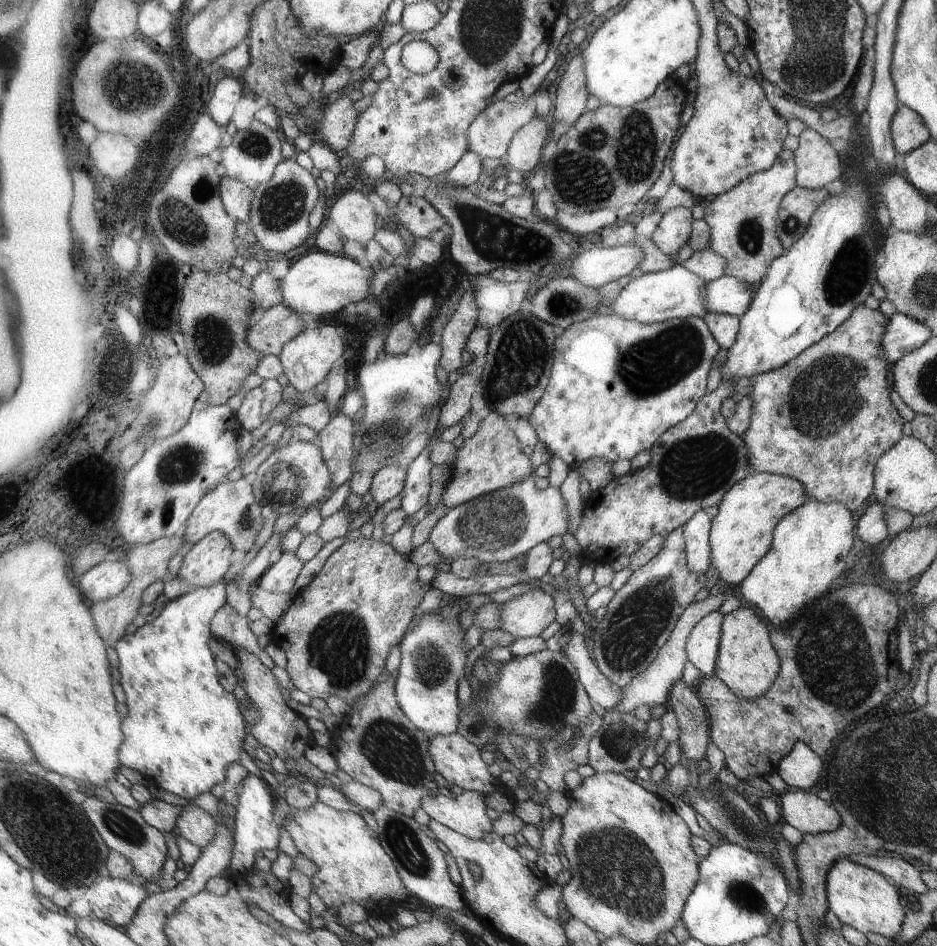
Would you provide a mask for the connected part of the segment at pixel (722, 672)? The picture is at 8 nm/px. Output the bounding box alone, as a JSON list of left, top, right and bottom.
[715,608,781,700]

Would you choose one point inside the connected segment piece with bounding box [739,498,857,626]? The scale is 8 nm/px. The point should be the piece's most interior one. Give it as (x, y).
(808, 550)

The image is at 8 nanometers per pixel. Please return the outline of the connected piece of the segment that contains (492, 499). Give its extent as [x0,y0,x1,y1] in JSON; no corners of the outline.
[429,474,569,564]

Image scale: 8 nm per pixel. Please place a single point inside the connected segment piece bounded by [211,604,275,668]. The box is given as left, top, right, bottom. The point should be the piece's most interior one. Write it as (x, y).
(229, 625)

